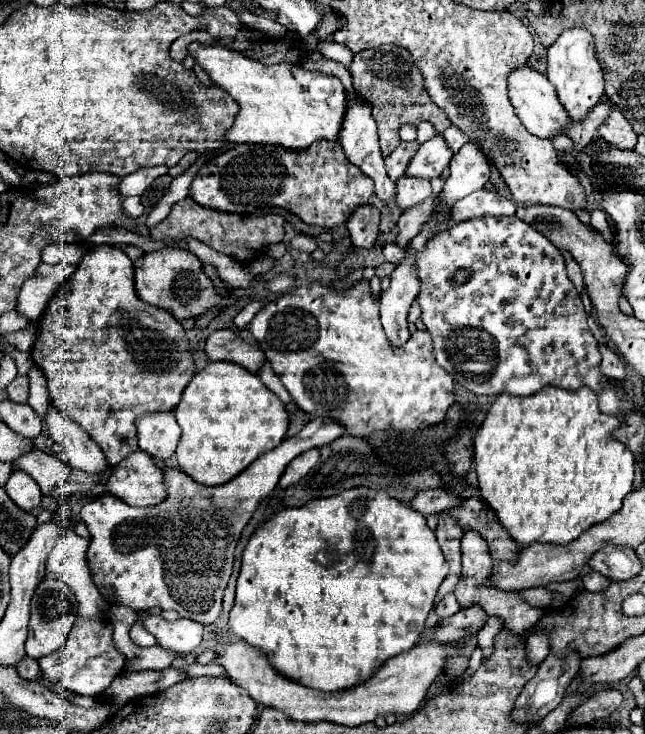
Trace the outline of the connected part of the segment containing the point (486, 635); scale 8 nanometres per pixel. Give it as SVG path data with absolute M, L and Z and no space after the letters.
M489 617L487 623L483 625L483 629L477 633L477 639L479 639L479 645L483 647L483 657L489 657L491 655L491 647L493 647L493 639L495 639L495 633L499 631L499 627L503 627L501 619L499 617Z

